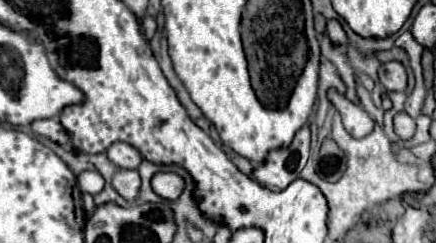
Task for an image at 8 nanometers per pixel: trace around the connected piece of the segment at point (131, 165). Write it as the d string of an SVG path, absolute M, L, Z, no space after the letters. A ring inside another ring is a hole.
M116 141L108 147L106 151L108 159L118 165L118 167L124 167L124 169L136 169L142 161L142 155L128 143L122 143L122 141Z

